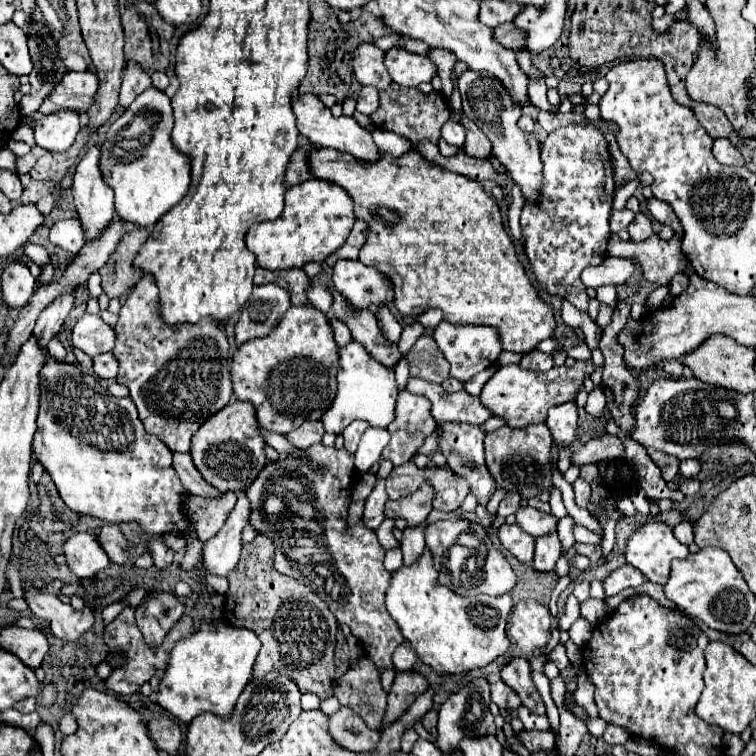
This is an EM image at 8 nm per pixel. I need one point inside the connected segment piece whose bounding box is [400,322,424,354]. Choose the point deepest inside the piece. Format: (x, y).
(410, 333)

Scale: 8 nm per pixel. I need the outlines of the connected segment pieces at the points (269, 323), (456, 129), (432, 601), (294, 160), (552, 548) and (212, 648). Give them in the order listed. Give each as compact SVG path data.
M276 284L256 286L250 300L242 306L240 320L236 324L236 344L244 344L252 338L270 334L288 308L288 292L282 292L282 288L278 288Z
M448 120L444 126L442 126L442 138L452 144L452 146L462 146L464 144L464 136L466 136L466 130L462 128L462 124L458 122L452 122Z
M426 548L424 556L422 556L422 560L418 560L418 564L402 566L398 572L392 574L392 582L386 592L386 610L400 626L404 638L416 650L418 658L426 666L430 666L436 674L450 676L450 674L466 674L474 668L484 668L490 662L494 662L498 656L504 656L506 650L510 648L510 640L506 636L506 618L514 606L510 594L498 596L498 598L474 596L470 602L470 598L460 598L458 594L446 590L446 586L438 586L436 578L438 578L438 572L434 570L430 550Z
M302 142L302 146L290 156L290 162L286 166L286 176L284 176L284 186L296 186L302 184L310 178L310 170L306 166L306 150L310 148L308 142Z
M540 536L536 538L536 552L532 560L532 568L538 572L552 572L556 568L556 560L560 558L560 540L558 536Z
M204 622L194 636L178 640L170 652L160 688L154 702L182 724L190 724L198 714L212 712L228 720L234 712L236 700L252 678L252 664L258 656L260 640L246 628L230 628L226 622Z

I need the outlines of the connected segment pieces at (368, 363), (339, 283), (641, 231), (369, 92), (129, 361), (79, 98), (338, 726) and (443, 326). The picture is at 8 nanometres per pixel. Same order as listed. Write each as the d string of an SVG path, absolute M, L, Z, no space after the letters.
M350 340L338 352L338 392L332 406L324 412L322 424L326 432L340 436L344 428L354 420L364 420L374 428L386 428L394 420L394 406L398 396L398 386L394 380L394 370L382 368L356 340Z
M340 260L334 268L334 288L348 302L350 312L366 310L370 304L386 304L394 298L394 284L388 276L372 266L364 266L360 260Z
M638 212L636 218L628 224L628 234L632 242L644 242L646 238L650 238L654 232L652 232L652 222L648 220L648 216Z
M362 88L358 94L358 104L356 110L362 114L374 114L380 106L380 98L378 98L378 90L374 88Z
M142 276L136 288L126 298L120 320L114 328L116 346L112 350L114 358L120 364L120 372L116 382L130 390L130 398L138 408L140 420L146 432L158 436L172 452L190 452L190 440L194 432L218 410L222 410L232 396L232 382L228 370L228 340L226 334L218 328L218 324L210 324L210 320L202 320L202 324L170 328L158 320L158 288L154 288L154 280Z
M68 72L60 84L54 86L50 96L40 106L40 114L54 114L58 110L74 110L84 114L96 96L98 80L92 72Z
M344 706L330 716L328 734L336 746L350 752L374 750L380 740L378 730L370 730L356 712L350 712L350 708Z
M444 320L438 324L438 328L434 330L432 338L438 342L440 350L444 352L446 360L450 362L450 376L458 378L462 382L470 380L474 374L486 370L488 366L492 366L498 358L498 354L502 352L502 344L498 338L498 332L494 332L494 328L454 328L454 324L446 324Z

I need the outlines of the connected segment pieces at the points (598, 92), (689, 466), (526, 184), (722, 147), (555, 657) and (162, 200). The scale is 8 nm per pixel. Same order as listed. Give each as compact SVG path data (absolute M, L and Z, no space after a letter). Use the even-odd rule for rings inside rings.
M596 78L592 86L594 86L594 92L592 92L592 96L588 98L588 102L598 104L600 98L602 98L602 96L606 94L606 90L608 90L608 82L606 82L606 78Z
M690 458L690 460L682 460L680 462L680 474L684 478L694 478L698 474L698 460Z
M466 70L460 80L458 88L462 94L462 110L464 114L474 120L474 124L490 138L492 154L506 166L512 180L520 186L522 196L526 202L538 204L540 202L540 186L542 186L542 160L540 160L540 144L534 134L528 134L518 128L518 118L522 116L522 108L514 104L510 94L494 80L494 76L484 76L474 70Z
M724 138L716 140L714 142L714 158L720 162L720 164L728 164L728 166L744 166L744 158L742 154Z
M558 644L558 646L552 650L550 660L552 660L552 662L558 666L558 670L560 670L560 672L562 672L564 668L568 668L568 666L570 666L568 656L566 656L566 648L564 648L564 644Z
M148 88L142 92L134 104L122 116L108 128L106 140L100 146L100 174L102 180L106 180L106 186L114 190L114 204L116 204L116 216L128 224L136 224L142 228L150 228L158 222L160 216L164 216L172 206L176 206L182 196L186 196L190 188L190 162L186 156L178 156L170 144L170 128L172 128L172 106L170 98L156 90Z

